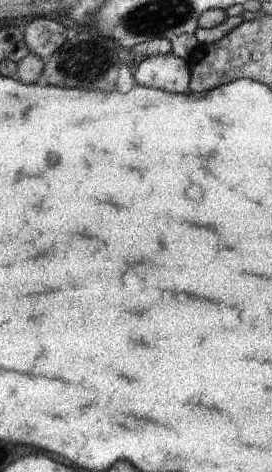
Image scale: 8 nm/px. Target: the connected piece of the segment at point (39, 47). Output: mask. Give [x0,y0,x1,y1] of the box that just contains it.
[22,16,71,63]

